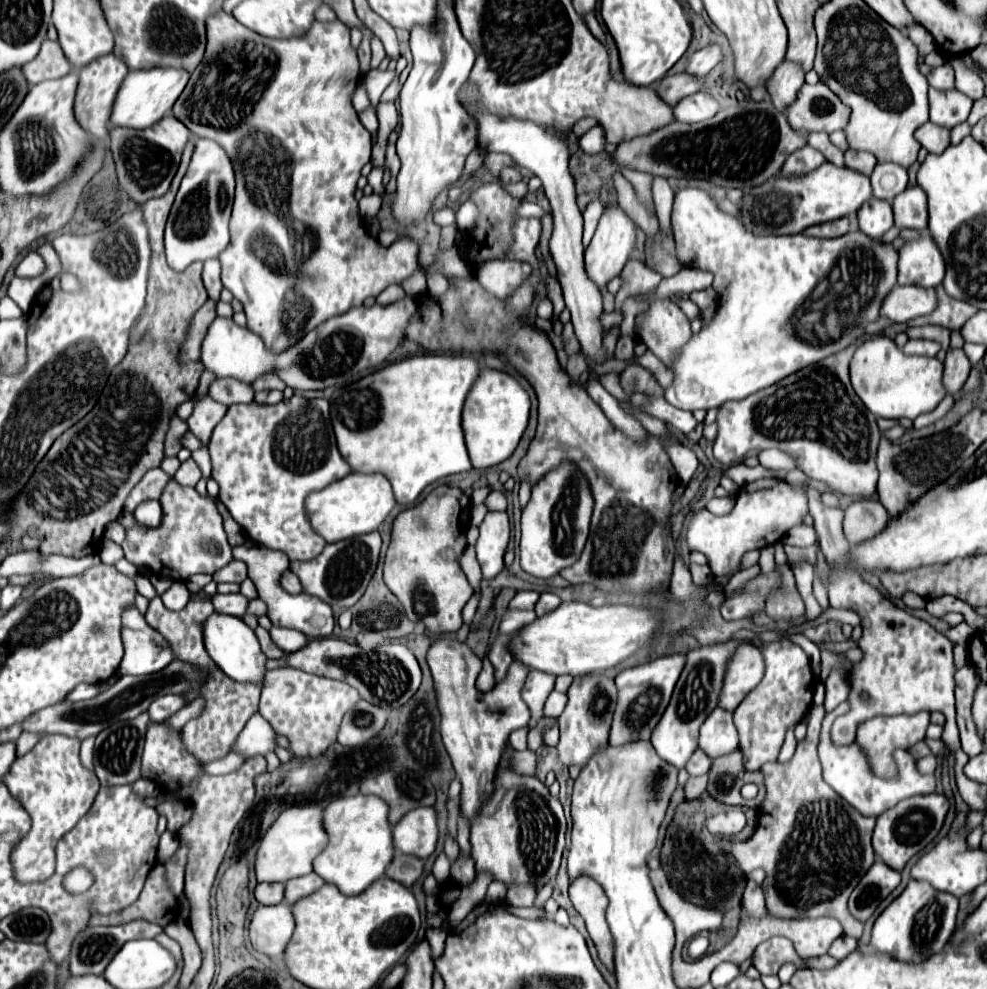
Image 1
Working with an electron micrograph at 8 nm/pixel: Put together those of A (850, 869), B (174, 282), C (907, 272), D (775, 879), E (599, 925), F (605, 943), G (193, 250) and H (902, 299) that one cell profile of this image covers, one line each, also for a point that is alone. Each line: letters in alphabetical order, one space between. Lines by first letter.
A D
B
C
E F
G
H

